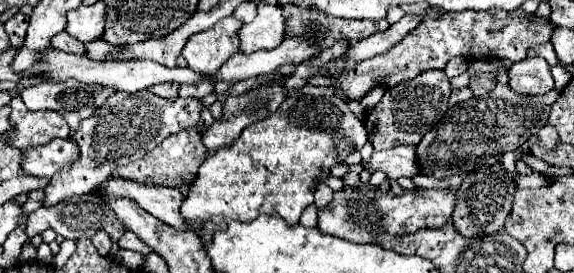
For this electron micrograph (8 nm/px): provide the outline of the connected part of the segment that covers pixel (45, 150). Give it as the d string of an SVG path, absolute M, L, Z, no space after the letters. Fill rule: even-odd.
M54 138L44 146L24 148L22 150L22 172L38 178L52 178L58 170L76 160L76 144L66 138Z

